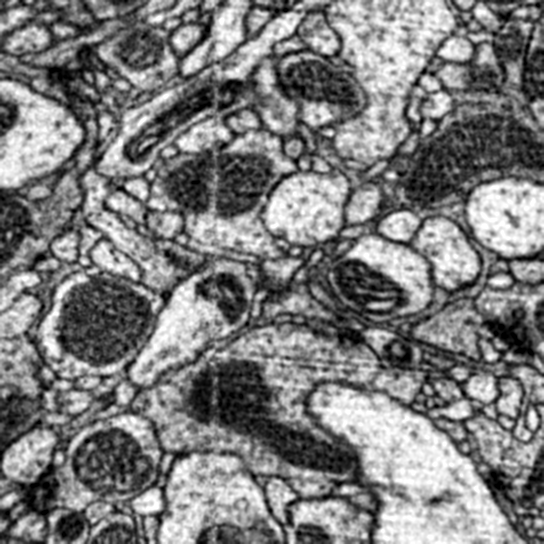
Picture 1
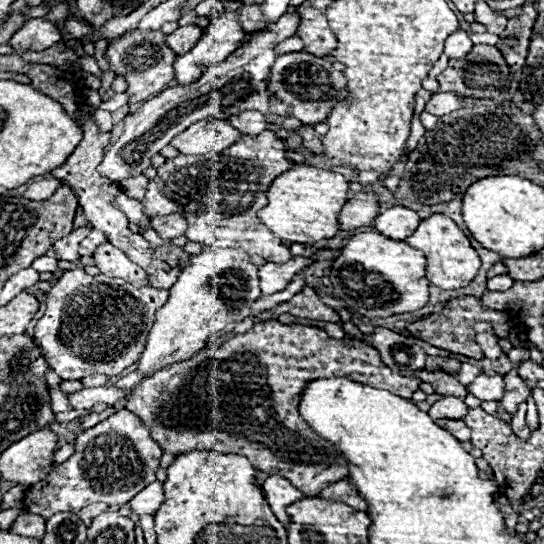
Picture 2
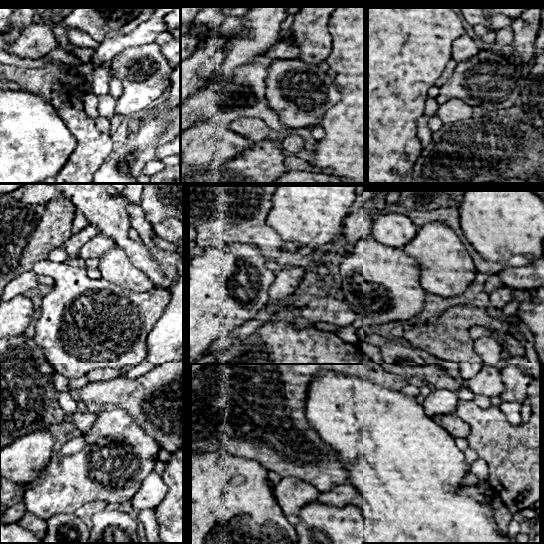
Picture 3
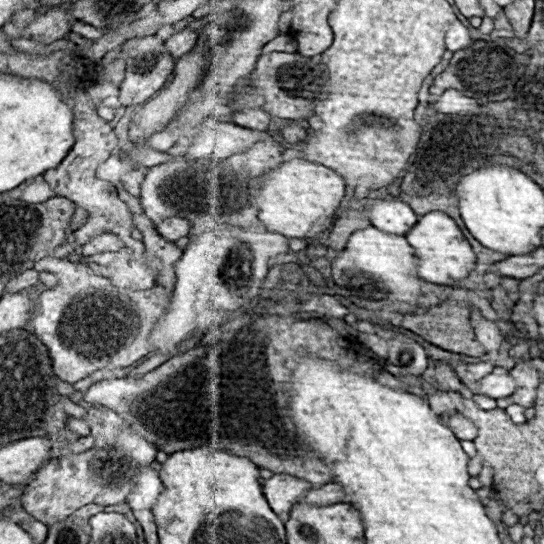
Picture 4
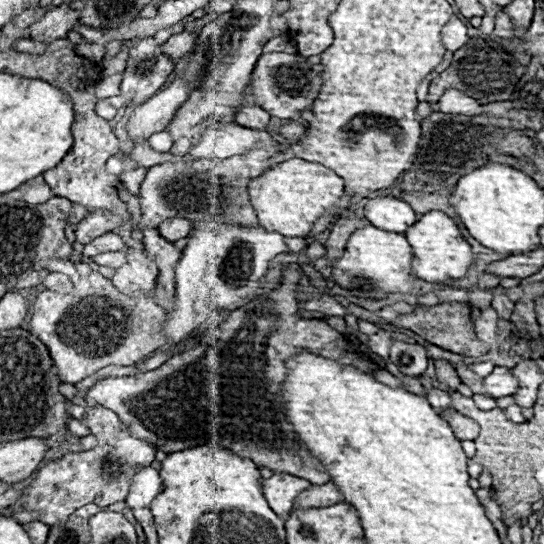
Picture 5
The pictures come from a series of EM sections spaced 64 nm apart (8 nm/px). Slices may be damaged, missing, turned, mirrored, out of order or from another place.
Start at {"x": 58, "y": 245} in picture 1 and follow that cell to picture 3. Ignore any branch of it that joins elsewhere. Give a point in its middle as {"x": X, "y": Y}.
{"x": 74, "y": 244}

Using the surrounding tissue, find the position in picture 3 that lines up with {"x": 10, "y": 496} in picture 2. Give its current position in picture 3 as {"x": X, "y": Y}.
{"x": 11, "y": 493}

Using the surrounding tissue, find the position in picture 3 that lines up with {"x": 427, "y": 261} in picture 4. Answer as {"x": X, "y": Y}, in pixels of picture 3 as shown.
{"x": 426, "y": 271}

